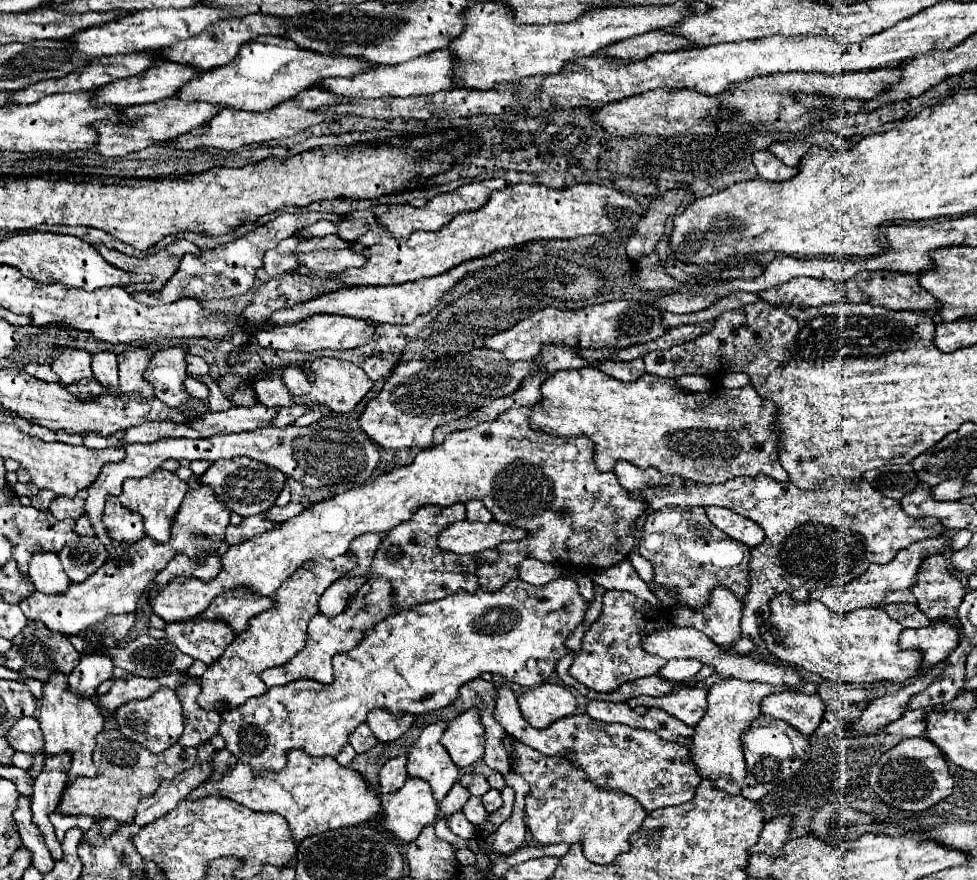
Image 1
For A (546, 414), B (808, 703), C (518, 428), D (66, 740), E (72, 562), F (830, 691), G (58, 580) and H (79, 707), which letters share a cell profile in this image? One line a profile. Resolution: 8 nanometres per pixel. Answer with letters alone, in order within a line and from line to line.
A
B
C
D H
E
F
G

